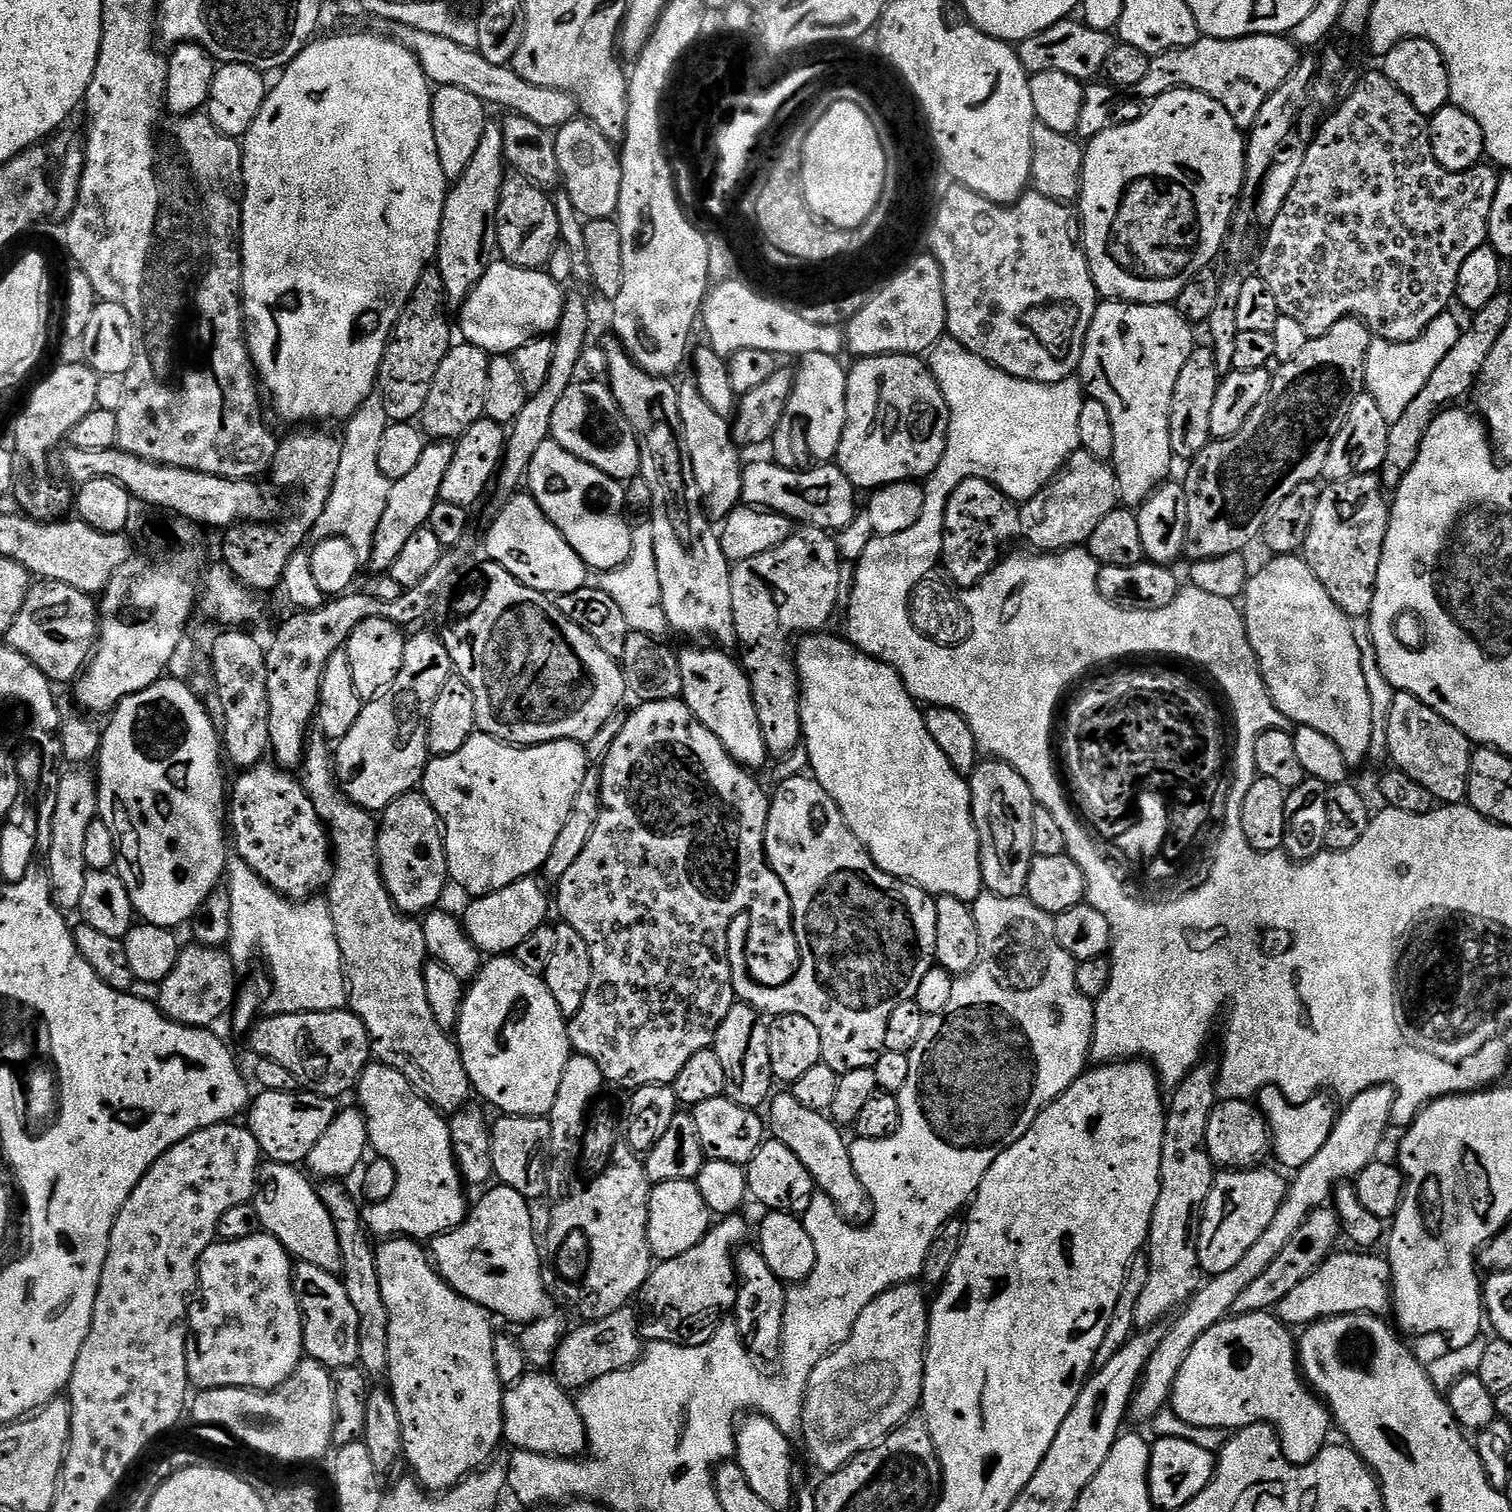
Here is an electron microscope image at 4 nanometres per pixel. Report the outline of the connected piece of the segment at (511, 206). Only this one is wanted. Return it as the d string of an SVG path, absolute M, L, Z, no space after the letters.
M509 171L502 182L496 215L496 247L507 263L519 268L540 270L547 265L550 254L561 243L558 210L552 196L530 178Z

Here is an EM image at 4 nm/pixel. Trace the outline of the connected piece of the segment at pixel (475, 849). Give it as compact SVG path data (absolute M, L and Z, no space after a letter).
M474 734L462 750L429 759L422 791L430 806L442 817L448 875L453 885L465 888L469 897L475 898L535 877L543 869L558 833L566 826L566 818L570 818L574 794L578 794L578 786L582 786L584 775L590 770L584 748L583 743L574 740L517 746L492 736Z

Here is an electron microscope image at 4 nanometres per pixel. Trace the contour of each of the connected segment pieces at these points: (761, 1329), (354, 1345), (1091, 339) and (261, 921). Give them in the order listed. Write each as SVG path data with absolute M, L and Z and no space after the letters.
M744 1246L734 1257L736 1265L736 1307L734 1323L740 1331L740 1339L757 1361L779 1361L780 1348L784 1345L784 1311L788 1301L788 1288L783 1280L770 1270L759 1247Z
M297 1263L294 1268L296 1297L304 1314L304 1351L307 1359L317 1360L329 1370L345 1368L359 1361L358 1313L346 1294L343 1279L337 1273L318 1266Z
M1105 299L1097 303L1096 313L1090 322L1090 330L1086 330L1086 342L1082 350L1082 358L1078 369L1078 379L1087 395L1093 400L1102 402L1110 414L1110 423L1114 426L1114 454L1111 458L1112 470L1116 474L1116 485L1120 491L1119 503L1133 510L1139 509L1140 505L1150 498L1155 488L1169 479L1168 471L1172 468L1174 457L1170 446L1170 402L1174 402L1174 385L1178 382L1178 374L1182 374L1182 366L1190 358L1194 341L1192 341L1193 325L1172 304L1130 304L1122 300Z
M233 855L228 861L226 869L226 887L230 896L230 936L226 945L226 951L232 955L232 960L236 963L237 969L244 970L244 967L256 956L256 951L264 955L264 960L268 963L266 967L267 975L272 982L272 993L268 995L266 1005L269 1013L281 1016L282 1014L298 1014L299 1012L325 1012L326 1010L338 1010L348 1004L348 986L344 978L344 963L342 962L342 950L338 946L338 934L334 934L334 918L328 909L328 901L324 898L312 898L307 902L293 902L275 892L252 867L238 855Z

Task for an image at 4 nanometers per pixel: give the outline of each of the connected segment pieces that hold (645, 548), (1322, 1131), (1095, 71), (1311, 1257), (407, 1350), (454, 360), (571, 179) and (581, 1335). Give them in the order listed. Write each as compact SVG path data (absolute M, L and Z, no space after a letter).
M640 522L633 527L630 558L622 566L601 573L599 578L597 587L618 603L631 631L655 638L662 638L662 635L667 634L668 620L660 603L661 582L658 579L657 559L654 557L654 528L650 522Z
M1264 1087L1256 1095L1256 1104L1263 1113L1268 1123L1269 1135L1271 1136L1272 1156L1279 1164L1297 1172L1300 1168L1317 1156L1318 1151L1326 1144L1326 1140L1333 1132L1338 1115L1337 1101L1326 1092L1316 1093L1307 1102L1292 1104L1277 1087Z
M1069 18L1042 30L1042 34L1034 34L1034 38L1020 41L1018 51L1022 66L1029 74L1058 70L1058 74L1070 74L1082 82L1092 82L1103 73L1106 58L1110 58L1114 46L1112 38L1109 33L1094 30L1079 19Z
M1335 1207L1313 1208L1308 1213L1306 1222L1302 1222L1302 1226L1298 1226L1294 1238L1290 1238L1290 1242L1286 1242L1286 1246L1282 1246L1278 1258L1274 1258L1274 1262L1270 1262L1270 1266L1266 1266L1266 1271L1238 1294L1231 1311L1237 1316L1245 1316L1251 1312L1266 1312L1275 1309L1276 1304L1286 1294L1290 1294L1290 1290L1294 1290L1294 1286L1298 1286L1298 1282L1302 1282L1302 1278L1308 1278L1310 1274L1314 1274L1318 1265L1327 1256L1332 1255L1337 1247L1336 1239L1339 1236L1342 1236L1342 1229L1340 1219L1336 1216Z
M388 1238L384 1245L376 1248L376 1265L378 1266L378 1282L382 1286L382 1302L386 1302L386 1314L390 1318L390 1366L386 1377L387 1387L394 1398L394 1406L398 1406L398 1418L402 1421L402 1442L404 1443L404 1460L412 1467L411 1475L420 1481L422 1487L433 1494L446 1492L466 1479L471 1472L484 1467L493 1459L496 1447L504 1440L504 1393L505 1385L498 1378L498 1370L494 1370L494 1342L496 1336L492 1332L494 1317L488 1309L478 1302L470 1302L462 1294L458 1294L436 1271L431 1255L423 1243L411 1238Z
M467 342L453 343L446 358L442 358L442 366L438 366L438 374L434 374L434 382L430 386L430 398L426 398L426 406L418 417L423 431L432 440L455 442L484 416L489 359L489 353Z
M577 118L566 122L562 127L555 129L556 153L558 154L558 170L562 181L563 191L570 194L570 202L574 202L574 210L585 221L615 217L618 210L618 194L622 194L622 166L617 145L602 134L596 125L587 118Z
M632 1306L619 1308L606 1318L580 1322L573 1332L572 1329L565 1331L556 1351L554 1375L563 1388L583 1390L598 1378L606 1378L606 1374L630 1367L641 1355L642 1337L637 1309Z

